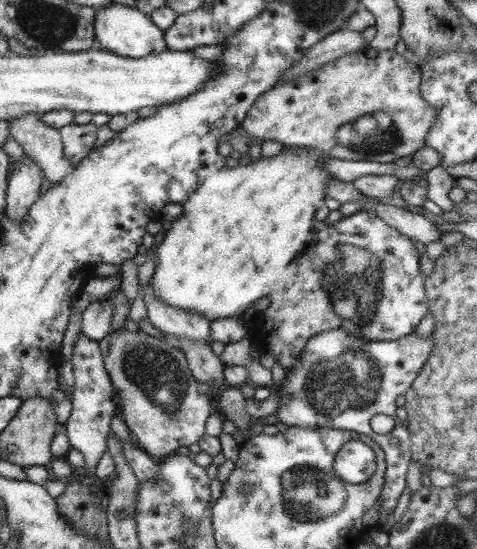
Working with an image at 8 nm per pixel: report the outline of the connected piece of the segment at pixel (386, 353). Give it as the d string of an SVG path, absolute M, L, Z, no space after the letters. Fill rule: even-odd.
M330 330L322 332L314 338L310 338L304 346L302 356L298 358L298 364L294 370L286 372L286 378L280 386L270 388L270 392L280 394L278 408L274 414L278 414L278 422L298 428L330 428L330 430L350 430L354 434L364 434L372 438L382 450L386 458L386 476L382 494L378 498L378 504L382 502L382 512L376 522L376 526L382 526L384 516L394 510L398 496L402 494L406 482L406 468L412 462L410 452L410 432L402 426L402 420L396 418L396 398L406 394L406 390L412 386L416 376L420 374L422 366L434 352L434 334L418 336L408 334L406 338L390 340L390 342L366 342L362 338L356 338L352 334L346 334L342 330ZM374 414L386 414L394 418L394 430L390 434L374 434L368 426L370 416ZM398 438L398 446L390 446L388 440Z

